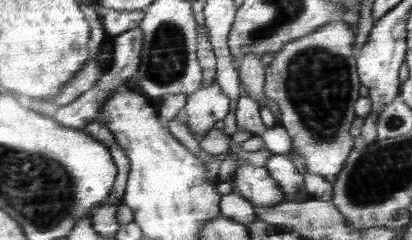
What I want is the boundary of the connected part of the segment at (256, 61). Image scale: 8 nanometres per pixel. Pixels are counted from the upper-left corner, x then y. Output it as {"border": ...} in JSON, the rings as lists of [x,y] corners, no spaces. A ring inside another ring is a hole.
{"border":[[[247,53],[238,65],[238,78],[243,84],[243,88],[248,92],[247,96],[259,103],[259,106],[263,106],[263,102],[267,98],[264,81],[266,68],[260,58],[253,53]]]}

